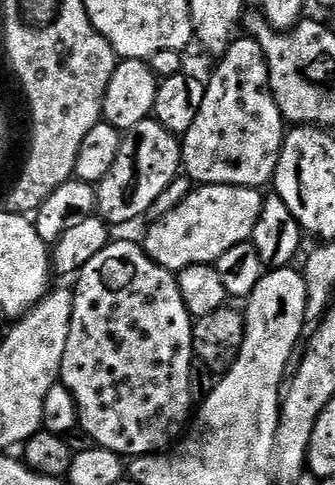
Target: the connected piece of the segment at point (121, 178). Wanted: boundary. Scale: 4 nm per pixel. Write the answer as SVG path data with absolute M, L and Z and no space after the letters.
M153 117L145 118L140 124L125 131L115 163L108 176L97 183L97 217L105 220L111 227L126 226L129 222L142 220L148 208L178 178L182 169L182 143L179 135Z

